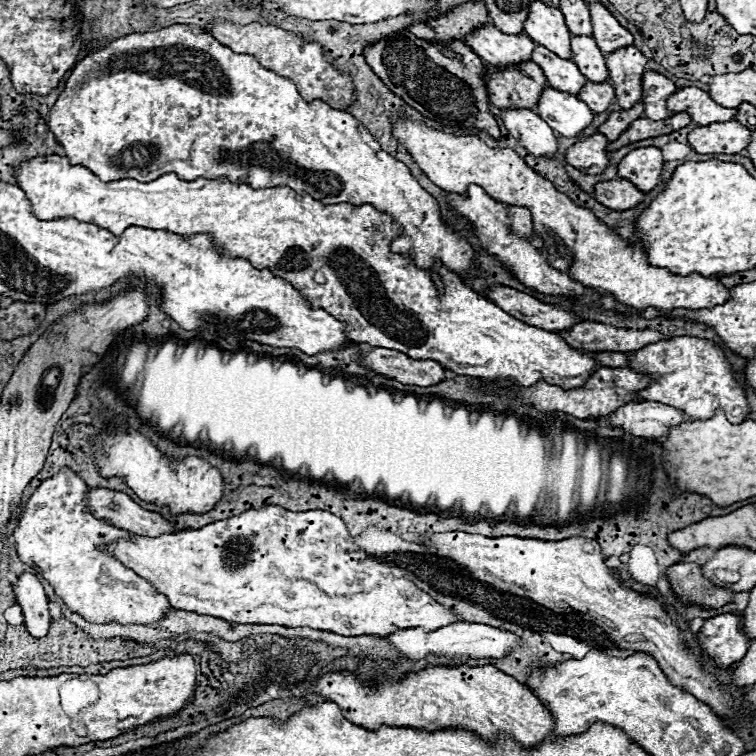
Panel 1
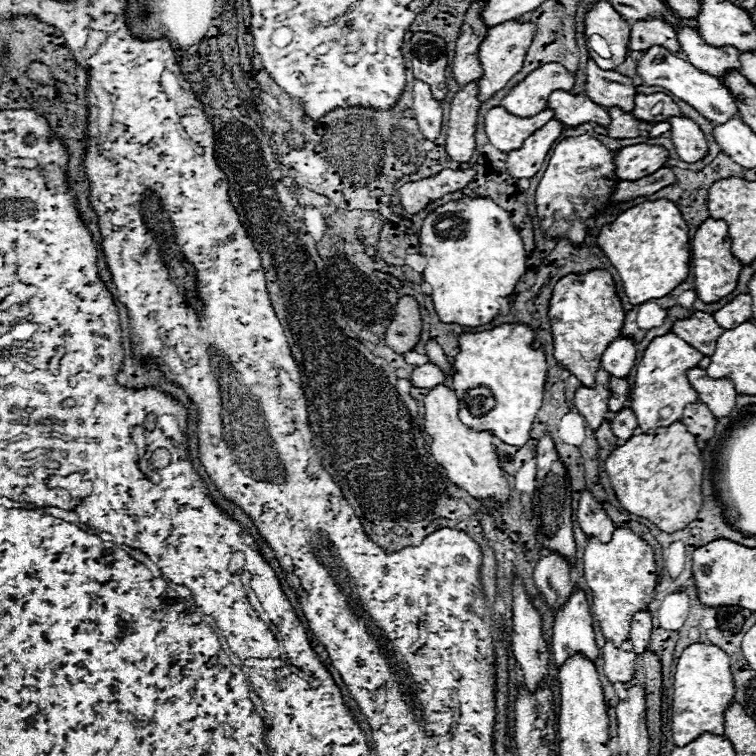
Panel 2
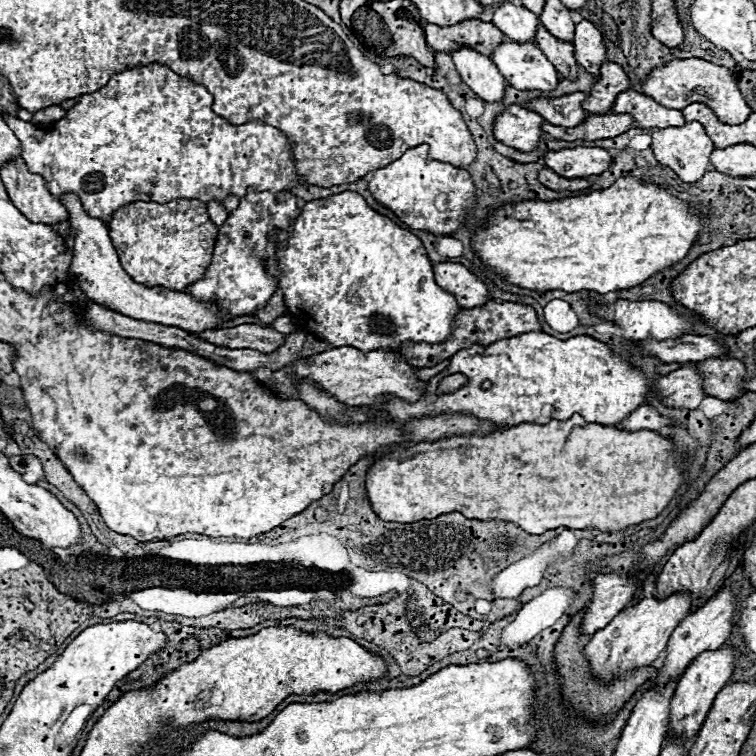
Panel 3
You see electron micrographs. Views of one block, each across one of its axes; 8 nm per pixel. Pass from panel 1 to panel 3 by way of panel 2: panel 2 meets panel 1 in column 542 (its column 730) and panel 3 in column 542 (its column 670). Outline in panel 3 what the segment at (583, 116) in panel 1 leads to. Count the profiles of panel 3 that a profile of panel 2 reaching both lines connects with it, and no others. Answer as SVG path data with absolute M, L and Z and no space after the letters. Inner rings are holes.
M506 40L494 50L492 60L516 90L552 92L560 82L556 68L534 42L516 44Z

